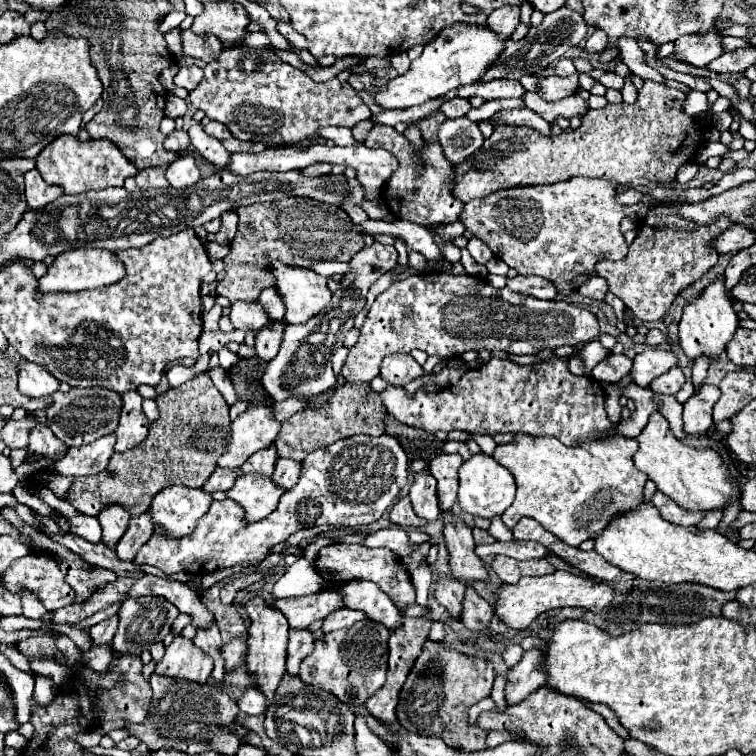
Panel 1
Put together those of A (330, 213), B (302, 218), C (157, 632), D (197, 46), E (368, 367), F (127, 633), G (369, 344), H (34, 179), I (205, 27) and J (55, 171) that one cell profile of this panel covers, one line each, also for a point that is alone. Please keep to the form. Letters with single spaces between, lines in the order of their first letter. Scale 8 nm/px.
A B
C F
D
E G
H
I
J

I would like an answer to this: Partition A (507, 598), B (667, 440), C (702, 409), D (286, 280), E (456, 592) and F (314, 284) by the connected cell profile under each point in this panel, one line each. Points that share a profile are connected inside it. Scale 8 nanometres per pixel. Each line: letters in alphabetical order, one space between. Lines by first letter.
A
B
C
D F
E

